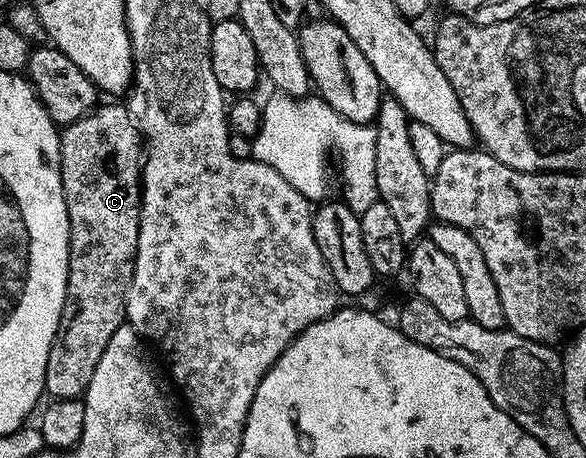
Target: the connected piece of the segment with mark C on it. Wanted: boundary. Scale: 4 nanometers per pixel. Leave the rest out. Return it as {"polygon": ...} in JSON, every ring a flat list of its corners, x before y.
{"polygon":[[123,103,103,104,78,118,78,122,59,129,60,177,68,215,68,285,62,318,46,362,44,390,52,400,75,400,88,391,90,378,94,378,94,370,98,370,110,338,114,338,114,330,126,323,124,303,136,265,146,144]]}

